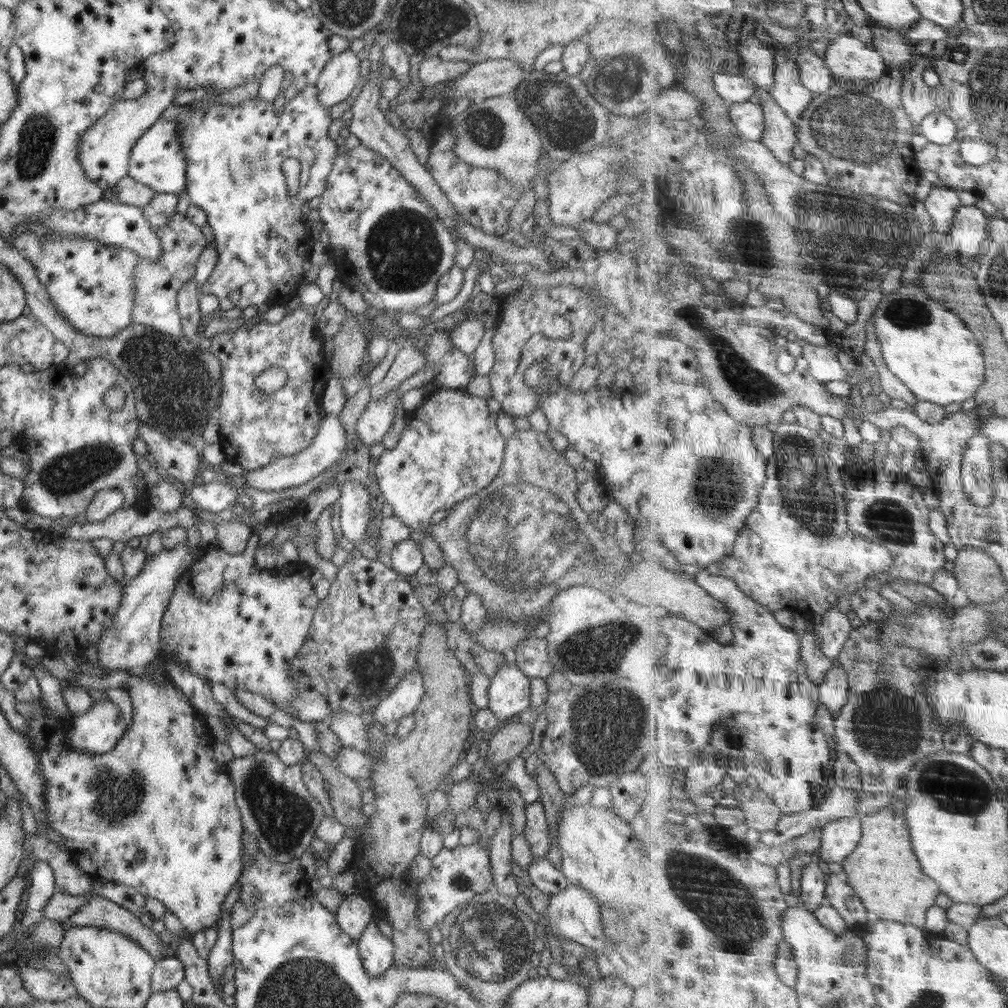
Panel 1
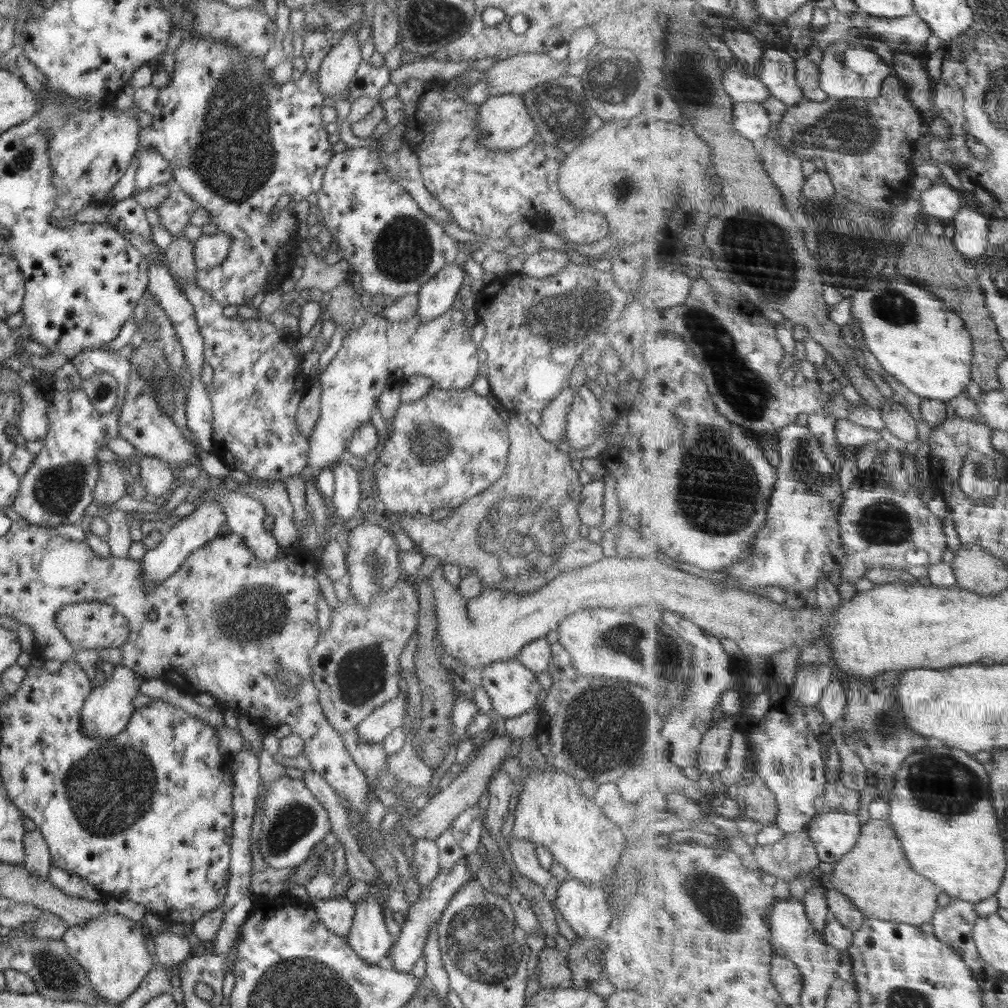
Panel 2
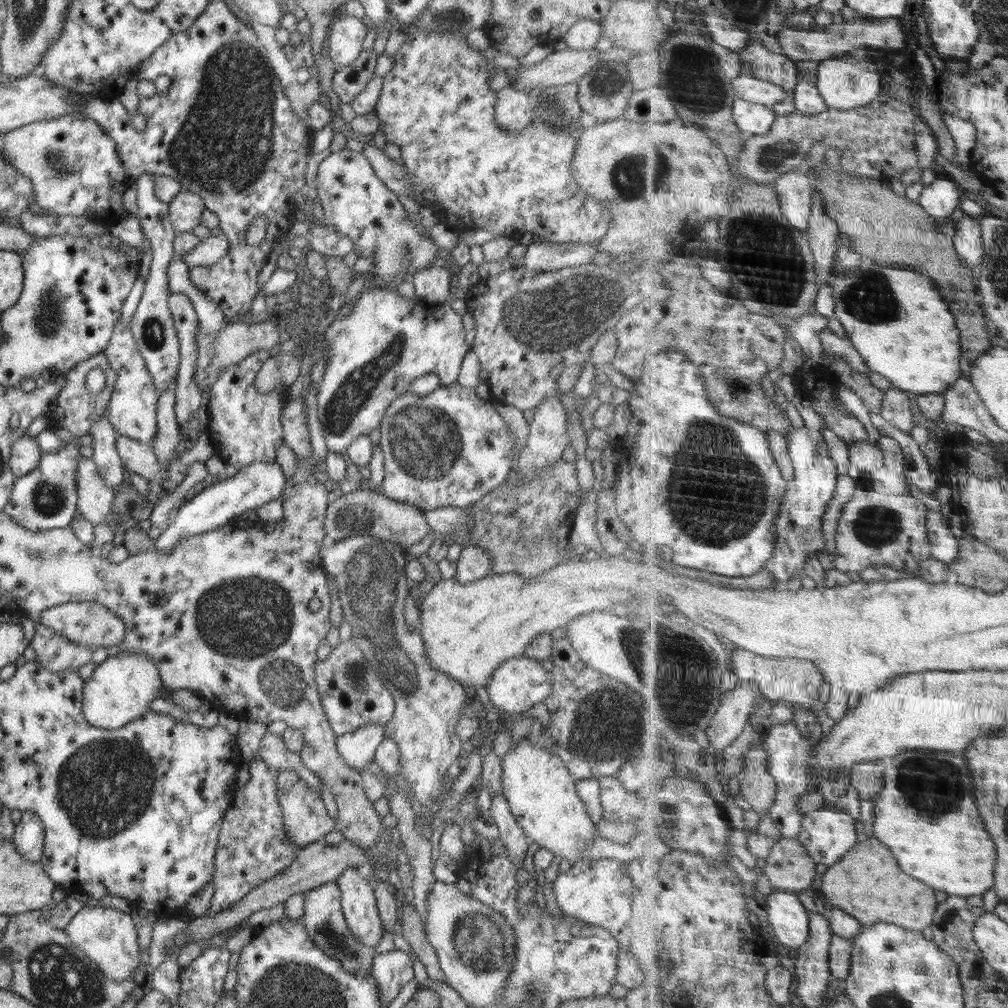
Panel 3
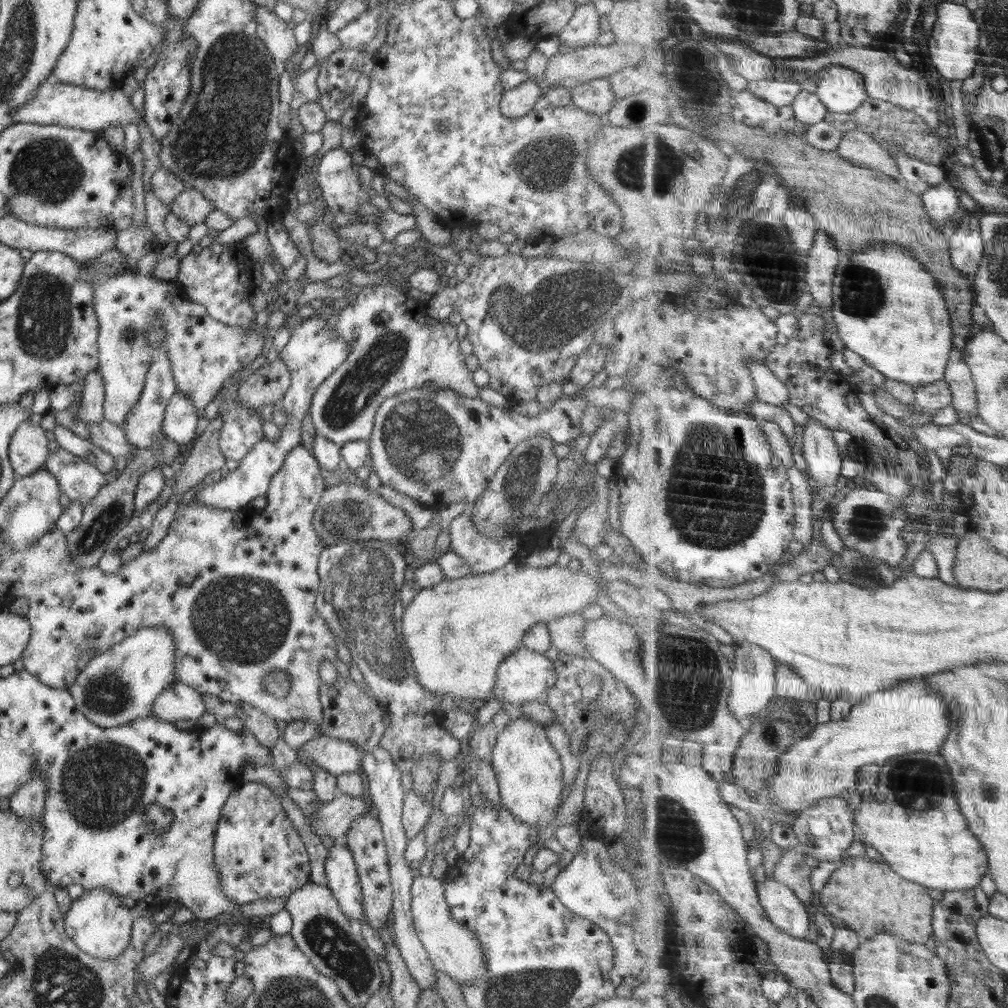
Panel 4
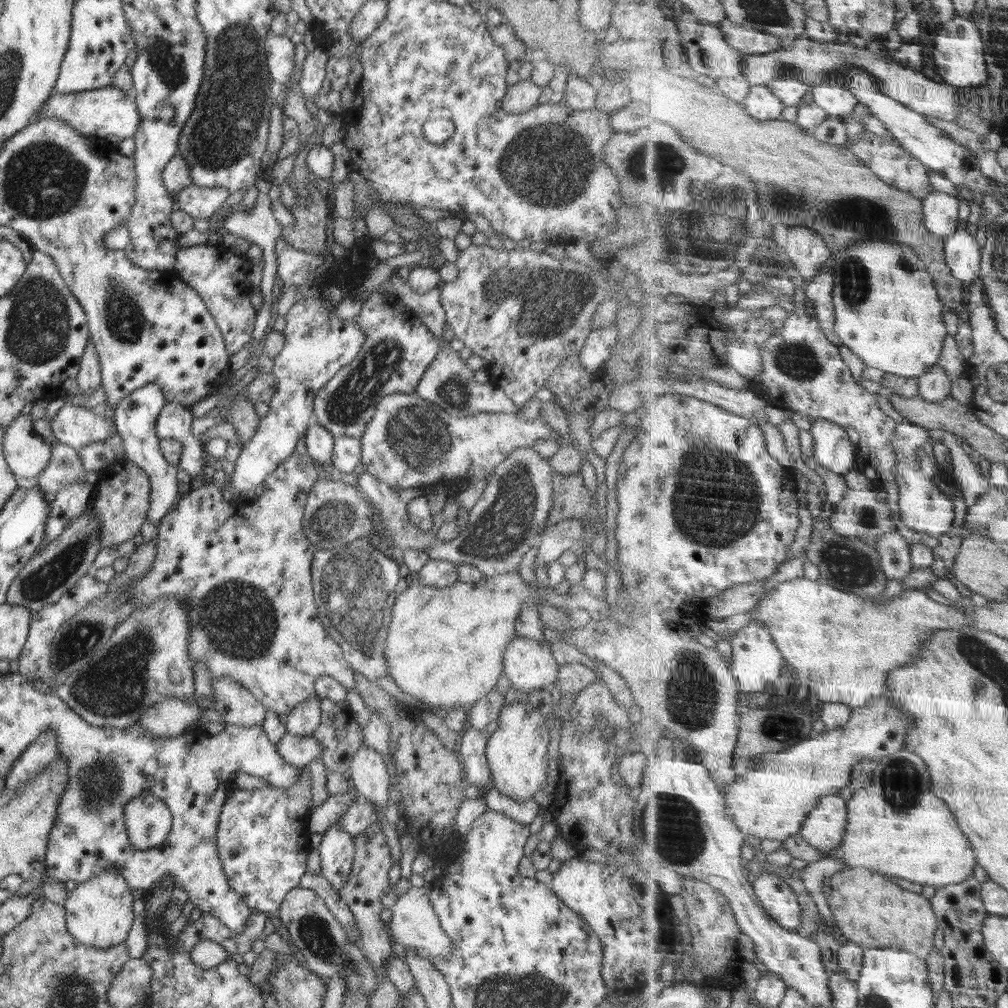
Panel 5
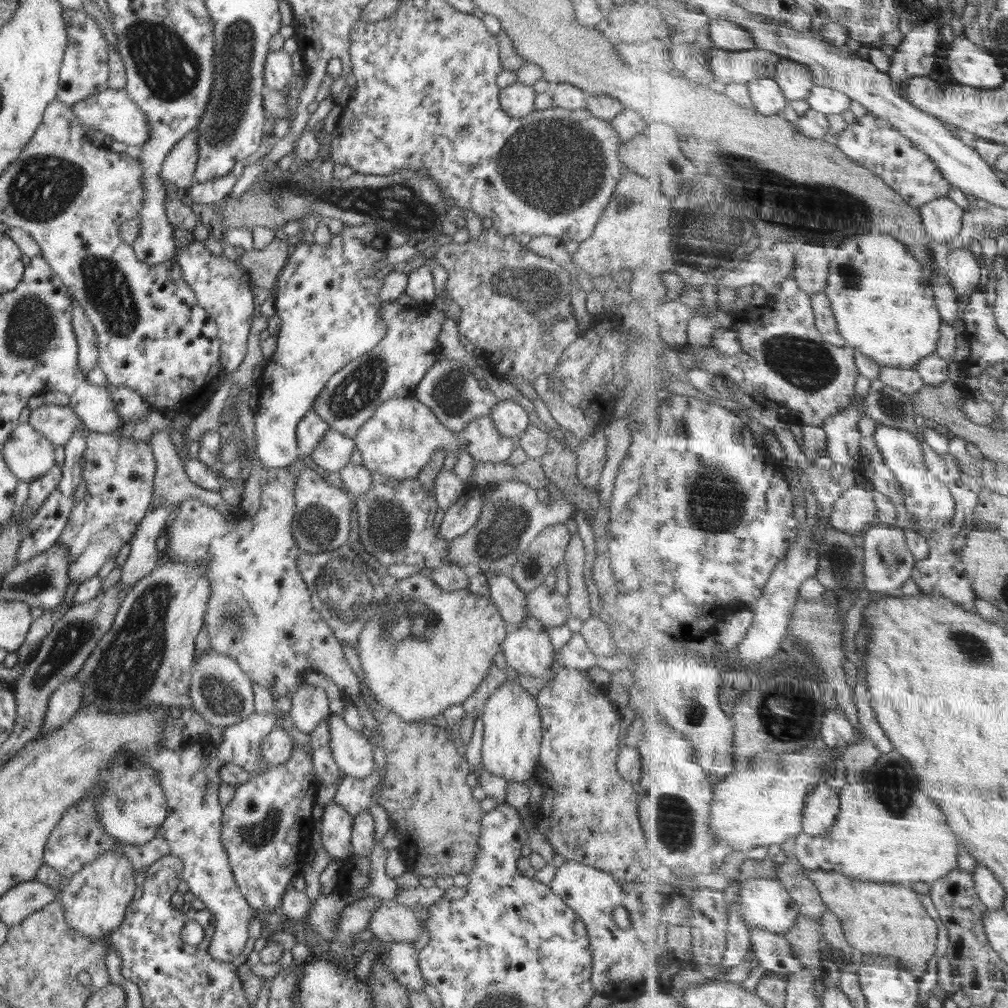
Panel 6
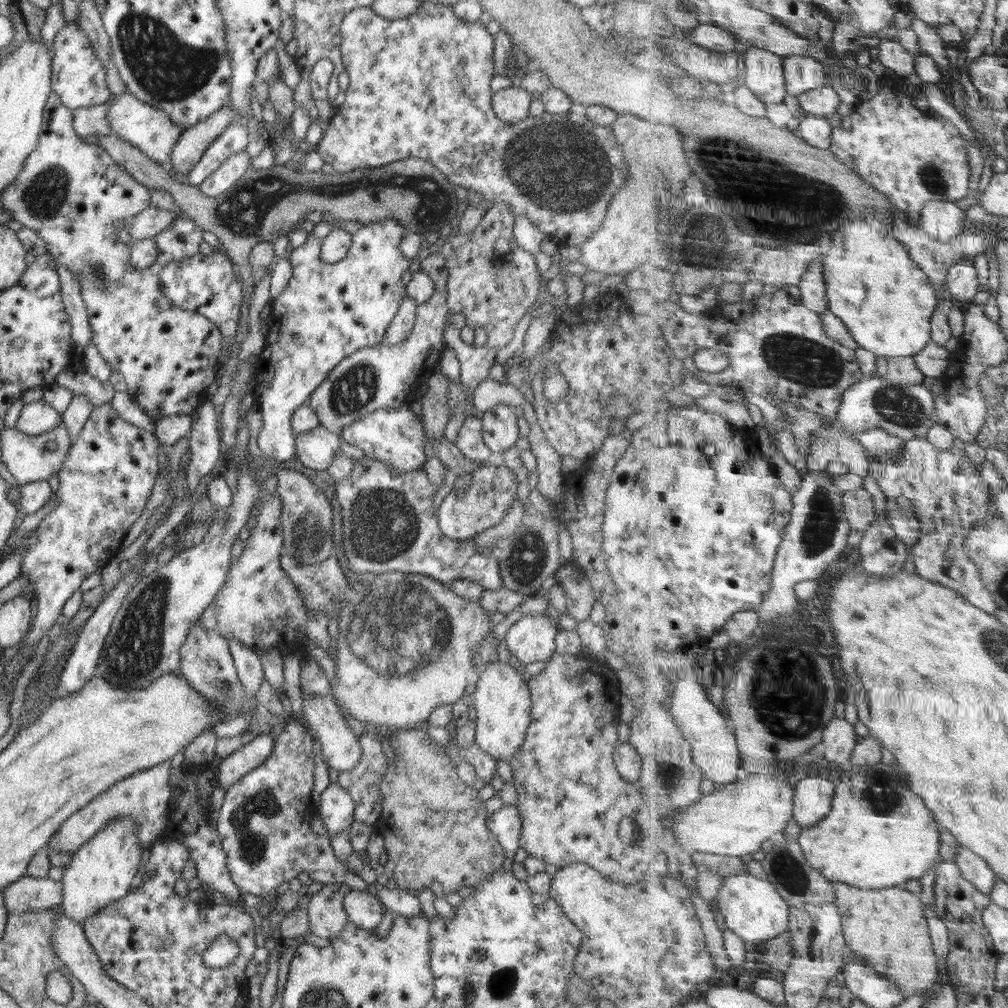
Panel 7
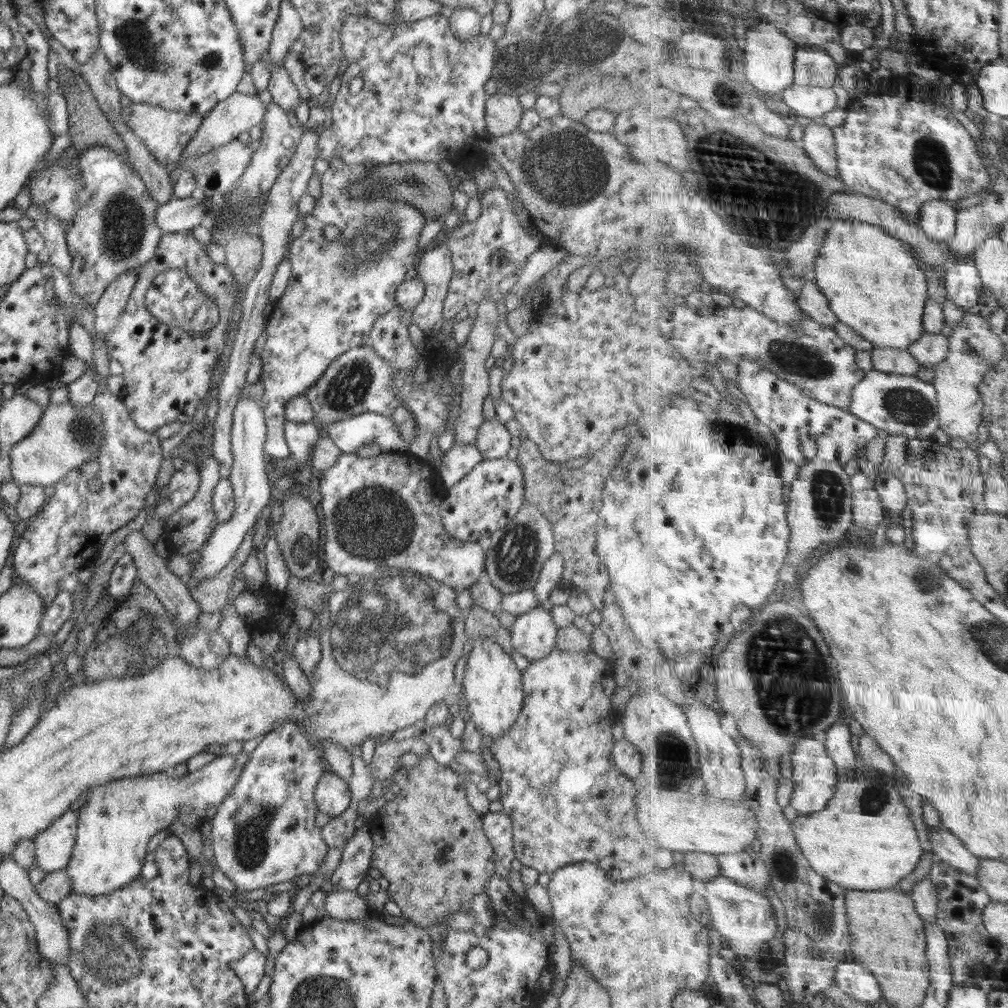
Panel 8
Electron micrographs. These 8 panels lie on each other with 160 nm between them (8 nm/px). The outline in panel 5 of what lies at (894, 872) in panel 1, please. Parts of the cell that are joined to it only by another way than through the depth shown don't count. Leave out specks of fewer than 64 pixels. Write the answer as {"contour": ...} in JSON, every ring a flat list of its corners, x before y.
{"contour":[[846,867,826,880,825,893,836,915,837,926,848,941,867,948,904,948,923,958,934,950,939,917,933,903,922,894,904,890,886,874,869,868]]}

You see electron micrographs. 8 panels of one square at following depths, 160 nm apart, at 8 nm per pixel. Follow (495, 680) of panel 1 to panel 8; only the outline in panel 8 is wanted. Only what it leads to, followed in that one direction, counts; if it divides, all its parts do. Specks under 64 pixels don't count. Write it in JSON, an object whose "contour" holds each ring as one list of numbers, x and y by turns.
{"contour":[[541,606,518,615,510,629,514,651,530,662,544,659,555,650,557,633,553,617]]}

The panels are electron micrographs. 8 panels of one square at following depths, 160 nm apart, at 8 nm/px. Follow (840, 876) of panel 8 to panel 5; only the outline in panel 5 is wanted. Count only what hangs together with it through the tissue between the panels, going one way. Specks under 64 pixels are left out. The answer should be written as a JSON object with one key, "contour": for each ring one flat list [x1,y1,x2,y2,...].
{"contour":[[910,748,902,749,895,755,879,760,873,783,870,788,860,789,848,801,849,823,847,835,839,849,825,853,822,849,811,845,800,833,783,841,783,847,788,849,795,858,806,860,809,864,823,858,845,860,850,868,862,867,877,870,889,877,900,876,908,878,912,883,935,888,952,884,962,884,974,876,974,868,979,863,977,852,967,833,960,830,954,812,948,804,932,792,932,775,924,757,918,756]]}

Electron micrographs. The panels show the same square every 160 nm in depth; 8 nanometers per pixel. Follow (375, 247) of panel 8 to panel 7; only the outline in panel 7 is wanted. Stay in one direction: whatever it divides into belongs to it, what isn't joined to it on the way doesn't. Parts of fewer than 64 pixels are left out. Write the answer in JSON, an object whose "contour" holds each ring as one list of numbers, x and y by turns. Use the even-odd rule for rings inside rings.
{"contour":[[328,219,322,220,319,223,315,223,314,229,311,233,308,233,306,242,303,246,293,250,290,254,289,262,292,264,292,276,286,285,286,288,282,291,280,296,277,296,270,302,271,313,269,314,269,324,267,326,267,335,265,337,266,344,264,350,259,354,260,364,258,364,253,370,253,381,255,382,252,387,252,395,254,397,254,404,258,407,260,414,262,414,262,427,258,434,257,443,260,450,268,458,272,459,272,462,277,464,287,465,289,461,296,456,295,436,293,434,293,428,291,425,291,416,295,408,298,408,302,404,307,404,312,396,312,392,315,392,315,388,318,388,320,384,327,380,328,373,343,359,350,356,353,352,356,352,362,347,371,347,383,342,384,333,387,331,390,321,394,318,401,300,405,297,405,286,402,284,402,275,409,268,415,267,415,263,408,260,400,254,398,245,407,233,405,226,402,226,397,220,386,219,383,221,374,221,364,224,358,221,347,221,342,219],[341,228,351,234,351,248,346,254,345,258,342,258,339,262,328,263,322,261,322,244,323,240,332,232,332,230]]}

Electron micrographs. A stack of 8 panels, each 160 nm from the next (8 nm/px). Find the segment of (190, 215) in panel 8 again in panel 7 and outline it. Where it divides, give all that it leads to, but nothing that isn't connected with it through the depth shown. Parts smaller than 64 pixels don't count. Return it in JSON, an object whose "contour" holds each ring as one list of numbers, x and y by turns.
{"contour":[[148,206,130,218,127,229,133,240,153,238,163,230,170,228,176,218,177,216,172,211]]}

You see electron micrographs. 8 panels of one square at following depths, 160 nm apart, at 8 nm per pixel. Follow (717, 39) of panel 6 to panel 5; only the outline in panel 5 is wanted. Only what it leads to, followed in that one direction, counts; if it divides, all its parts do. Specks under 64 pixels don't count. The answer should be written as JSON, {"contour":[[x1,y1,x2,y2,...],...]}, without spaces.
{"contour":[[724,19,719,24,726,40,746,55,763,55,776,52,788,44,788,41,770,34,767,30,761,31,756,27,735,23,733,20]]}

